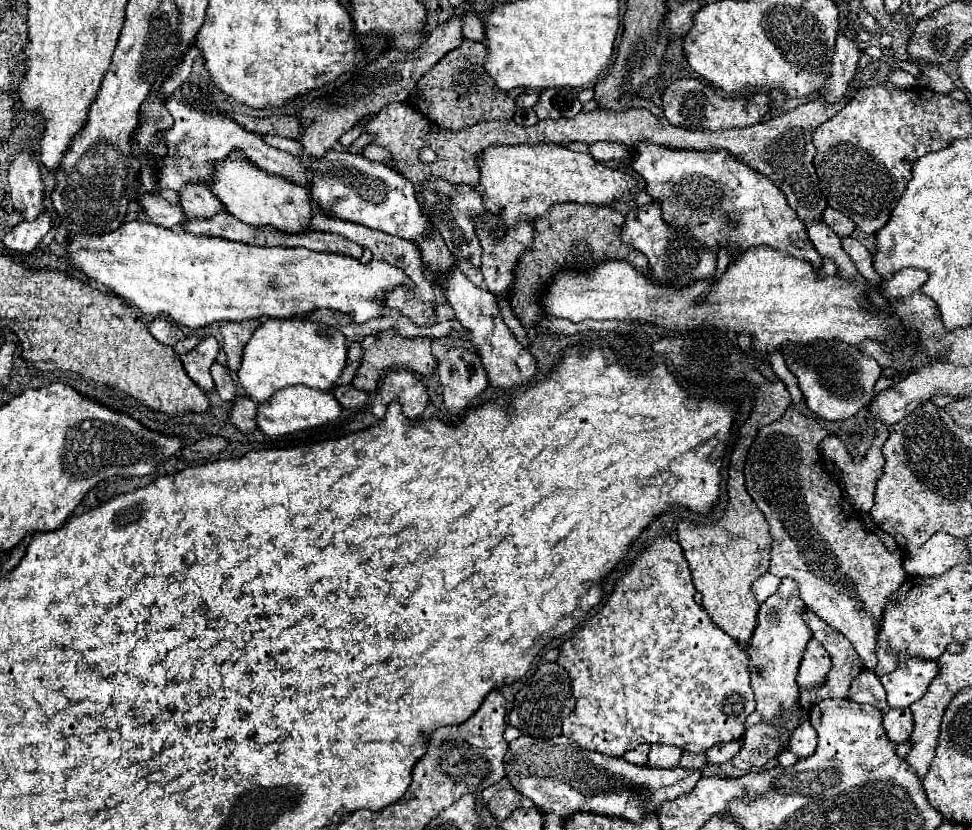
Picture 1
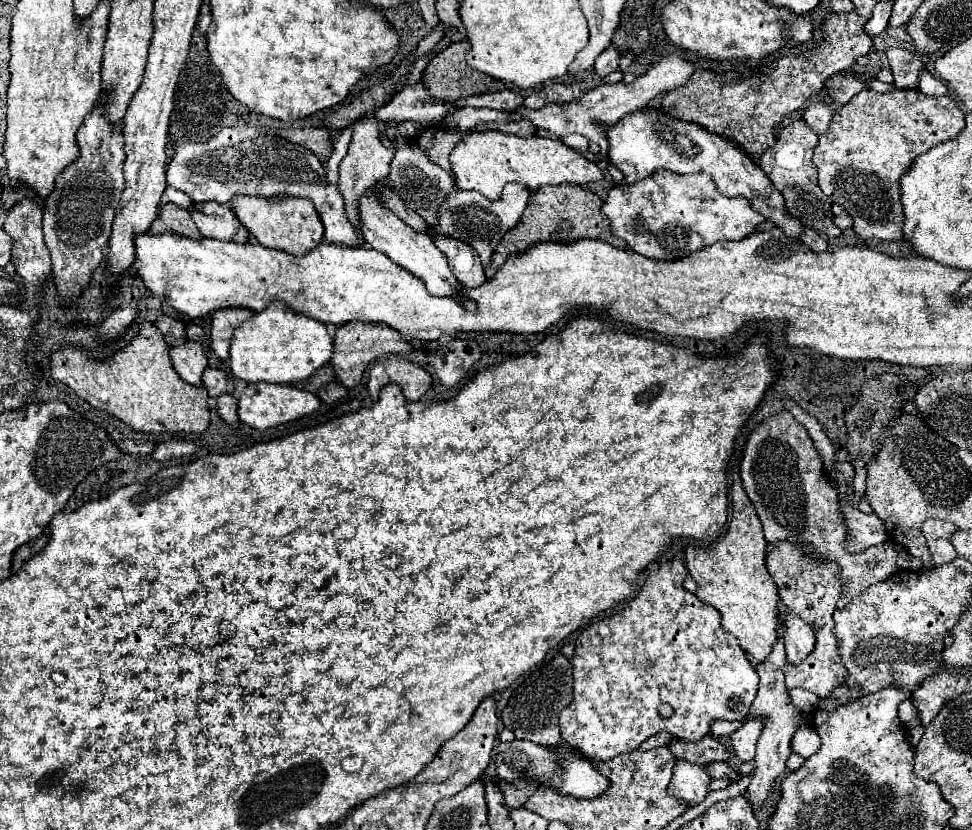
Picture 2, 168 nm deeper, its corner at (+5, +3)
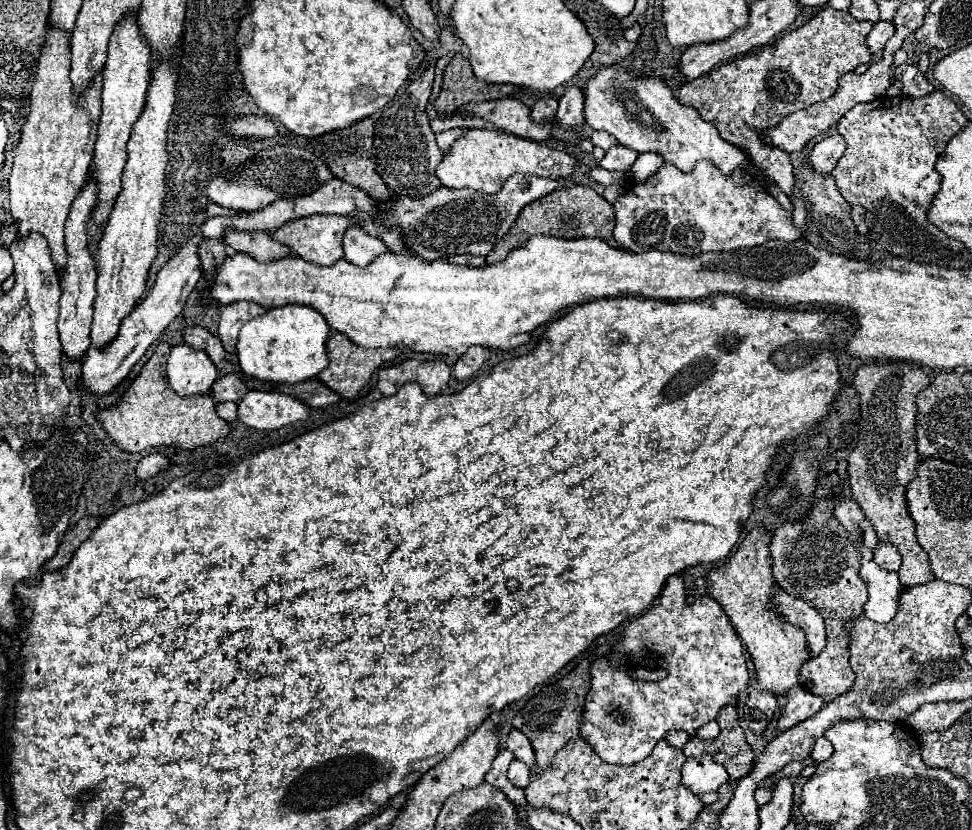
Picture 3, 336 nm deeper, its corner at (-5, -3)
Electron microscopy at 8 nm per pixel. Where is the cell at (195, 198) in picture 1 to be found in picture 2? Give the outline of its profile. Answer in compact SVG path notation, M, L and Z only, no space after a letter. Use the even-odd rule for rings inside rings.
M195 202L189 208L189 214L203 236L217 240L231 240L231 242L247 242L249 238L249 232L241 226L241 222L227 208L227 204L223 206L221 214L205 214L203 210L199 210L199 204Z

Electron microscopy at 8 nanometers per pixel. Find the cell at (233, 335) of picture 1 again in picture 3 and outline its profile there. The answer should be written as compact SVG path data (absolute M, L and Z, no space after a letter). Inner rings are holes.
M235 302L235 304L227 304L221 310L219 316L219 338L225 346L225 350L229 354L235 354L235 342L237 342L237 334L239 328L243 326L243 316L247 316L247 308L245 302Z

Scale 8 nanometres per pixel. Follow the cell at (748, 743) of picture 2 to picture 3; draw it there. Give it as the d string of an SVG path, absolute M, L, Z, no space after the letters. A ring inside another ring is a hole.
M795 686L795 688L791 688L791 692L787 692L787 704L779 718L779 728L787 730L787 728L815 716L821 708L823 708L823 698L811 694L803 686Z

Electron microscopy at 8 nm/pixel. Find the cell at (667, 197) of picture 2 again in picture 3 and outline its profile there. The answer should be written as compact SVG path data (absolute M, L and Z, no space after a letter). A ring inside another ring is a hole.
M699 160L691 172L681 172L673 164L663 164L655 174L651 174L645 182L627 180L625 194L613 202L615 210L615 240L629 252L675 252L675 254L701 254L701 252L727 252L737 248L759 246L767 240L799 240L801 230L793 224L791 212L783 210L783 206L761 188L757 180L753 180L747 172L735 170L731 174L723 174L711 160Z

